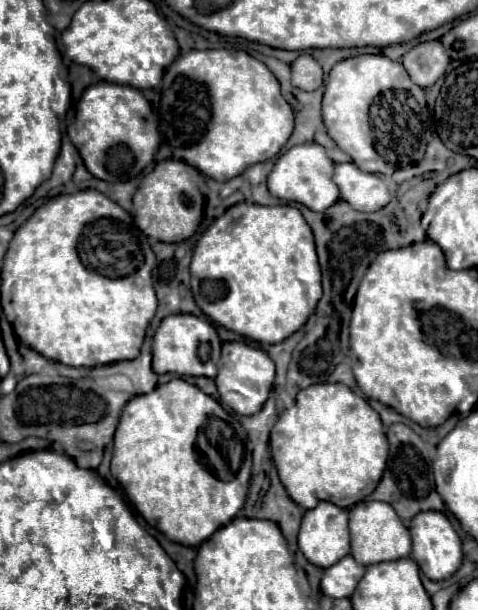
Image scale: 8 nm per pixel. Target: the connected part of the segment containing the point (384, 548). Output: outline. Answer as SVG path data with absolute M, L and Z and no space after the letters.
M359 502L349 508L349 532L351 532L351 556L359 564L379 564L387 560L399 560L409 556L411 538L409 530L403 526L391 504L387 502Z

